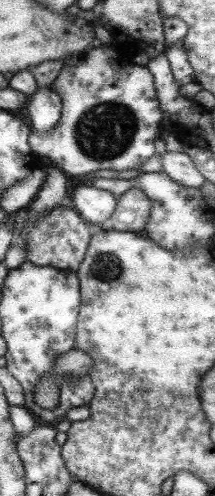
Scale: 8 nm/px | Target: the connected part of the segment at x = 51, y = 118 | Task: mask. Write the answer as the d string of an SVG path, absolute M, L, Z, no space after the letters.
M37 86L24 106L29 118L28 124L39 134L51 132L51 128L61 116L61 100L50 86Z

